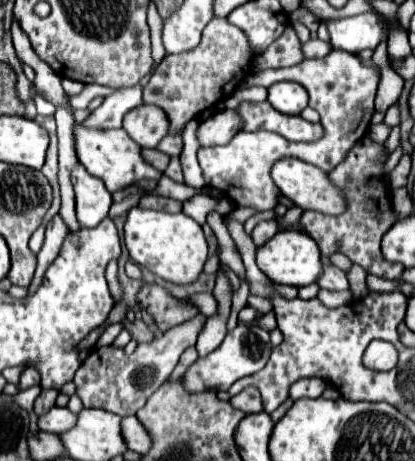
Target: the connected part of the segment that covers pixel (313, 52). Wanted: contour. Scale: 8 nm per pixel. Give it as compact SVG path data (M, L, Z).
M316 38L316 40L310 40L308 44L304 44L302 52L306 58L324 58L324 56L328 56L328 52L332 52L332 44Z

